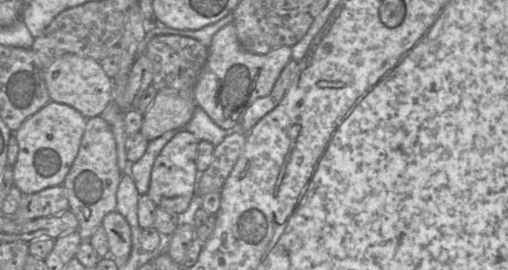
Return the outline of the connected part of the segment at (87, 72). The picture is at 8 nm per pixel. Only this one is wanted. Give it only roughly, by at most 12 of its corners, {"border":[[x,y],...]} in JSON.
{"border":[[63,54],[44,69],[50,99],[87,119],[113,100],[93,58]]}

